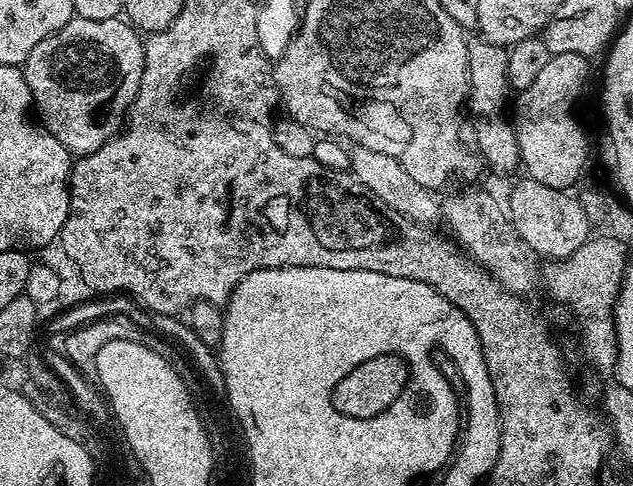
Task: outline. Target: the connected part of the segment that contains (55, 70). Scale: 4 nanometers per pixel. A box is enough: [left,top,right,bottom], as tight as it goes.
[22,16,144,156]

